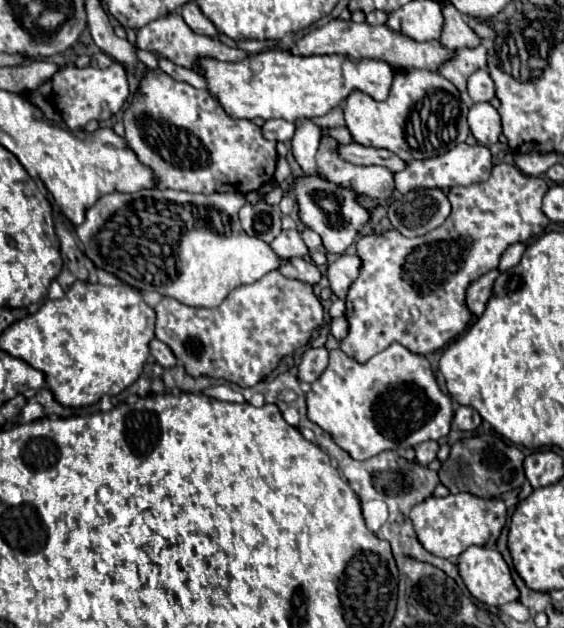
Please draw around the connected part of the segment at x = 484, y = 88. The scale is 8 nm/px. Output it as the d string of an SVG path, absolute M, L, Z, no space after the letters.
M477 70L475 74L471 74L467 92L469 92L469 98L473 100L473 104L489 102L495 96L495 86L493 86L493 80L489 78L487 70Z

